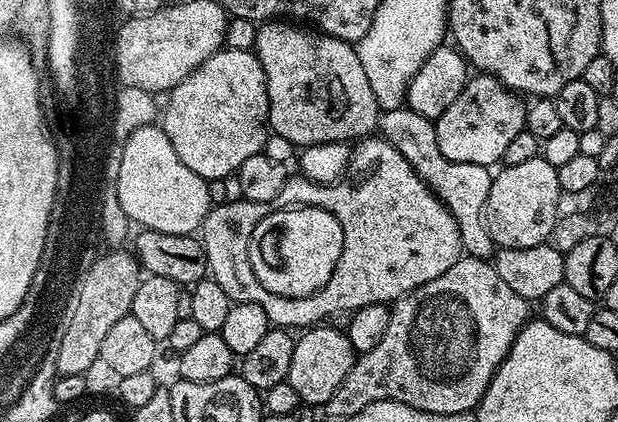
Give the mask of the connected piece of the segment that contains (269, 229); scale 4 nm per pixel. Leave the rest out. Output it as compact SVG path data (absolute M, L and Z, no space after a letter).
M279 206L257 222L247 253L253 274L257 274L257 282L261 282L265 290L285 298L305 298L329 282L337 258L341 258L342 245L341 222L337 222L329 210Z

